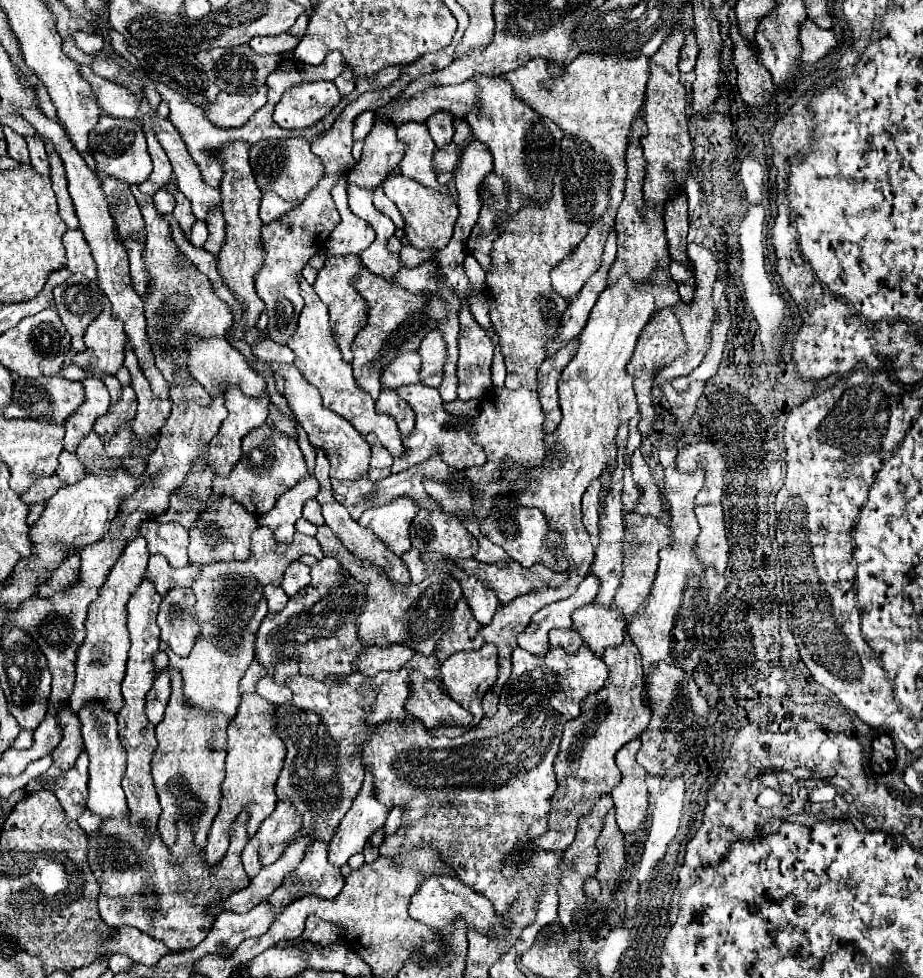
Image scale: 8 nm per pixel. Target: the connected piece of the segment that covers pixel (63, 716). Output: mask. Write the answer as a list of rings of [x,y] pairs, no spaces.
[[[64,701],[64,709],[60,709],[60,725],[64,725],[64,737],[60,741],[60,745],[50,753],[52,755],[52,767],[40,775],[38,779],[30,781],[26,785],[26,791],[38,791],[42,789],[42,781],[56,781],[58,777],[62,777],[78,759],[80,751],[82,751],[82,737],[80,737],[80,719],[72,713],[72,709],[68,709],[68,703]]]

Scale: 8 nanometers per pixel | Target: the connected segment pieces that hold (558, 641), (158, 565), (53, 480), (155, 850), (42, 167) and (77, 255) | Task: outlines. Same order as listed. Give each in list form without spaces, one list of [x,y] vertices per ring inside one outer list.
[[[554,629],[548,635],[548,647],[562,647],[566,653],[576,653],[582,645],[582,639],[572,629]]]
[[[152,555],[150,561],[148,561],[144,579],[152,581],[154,587],[156,587],[156,591],[160,595],[164,595],[174,585],[176,587],[192,587],[192,583],[198,577],[198,573],[200,573],[198,565],[188,565],[188,567],[182,567],[182,569],[174,569],[174,567],[170,567],[170,563],[168,563],[166,557]]]
[[[50,475],[50,477],[38,477],[32,487],[28,489],[28,493],[22,495],[22,501],[26,505],[34,505],[34,503],[44,503],[52,497],[52,493],[56,493],[64,483],[56,477],[56,475]]]
[[[240,813],[232,823],[232,841],[224,861],[216,869],[204,865],[204,851],[196,849],[192,827],[188,821],[176,825],[176,845],[166,847],[160,833],[148,837],[140,825],[132,825],[128,817],[124,821],[102,821],[96,835],[98,865],[102,869],[98,909],[102,919],[112,925],[132,925],[154,939],[164,941],[170,949],[192,949],[210,931],[214,919],[208,917],[208,901],[228,897],[230,893],[248,885],[248,875],[242,867],[242,849],[248,845],[252,835],[248,833],[248,813]]]
[[[26,137],[26,143],[28,143],[32,167],[34,167],[40,175],[48,175],[48,173],[50,173],[50,163],[48,163],[48,155],[46,155],[44,143],[42,143],[40,139],[36,139],[36,137]]]
[[[80,229],[64,233],[64,247],[66,247],[66,269],[70,273],[84,273],[88,279],[96,279],[96,265],[90,255],[90,247],[82,237]]]

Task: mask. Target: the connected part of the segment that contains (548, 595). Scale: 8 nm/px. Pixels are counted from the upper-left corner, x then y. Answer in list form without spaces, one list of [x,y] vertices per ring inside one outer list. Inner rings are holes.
[[[660,265],[654,269],[650,281],[652,283],[648,281],[636,283],[632,281],[632,277],[618,277],[614,285],[608,285],[600,293],[590,313],[590,319],[578,337],[580,339],[578,351],[574,353],[572,361],[562,371],[562,377],[558,383],[562,421],[554,433],[544,437],[544,445],[548,453],[542,465],[532,467],[532,471],[526,471],[522,463],[510,461],[510,457],[504,457],[500,481],[492,481],[490,485],[482,489],[482,493],[478,493],[476,487],[468,481],[468,489],[472,491],[472,503],[474,503],[472,515],[478,521],[482,521],[492,509],[494,505],[492,499],[504,497],[506,493],[508,495],[514,493],[520,505],[538,507],[544,513],[548,527],[562,535],[562,541],[564,541],[562,549],[568,561],[568,569],[564,571],[568,575],[568,581],[562,587],[540,589],[536,593],[516,597],[508,605],[502,605],[488,625],[480,627],[480,637],[486,643],[496,643],[498,661],[500,661],[498,681],[496,685],[492,685],[492,689],[484,695],[484,701],[482,701],[484,717],[492,717],[496,713],[502,685],[506,683],[510,675],[510,667],[512,667],[510,655],[512,655],[512,649],[516,647],[516,637],[529,625],[530,617],[536,611],[540,611],[544,605],[570,597],[580,585],[580,581],[586,577],[588,567],[594,561],[594,547],[590,545],[588,533],[582,525],[580,501],[590,481],[598,479],[604,473],[604,469],[612,467],[616,461],[614,437],[622,423],[622,415],[618,409],[620,403],[616,401],[624,401],[624,421],[630,421],[638,413],[636,395],[632,389],[632,377],[626,373],[626,365],[634,353],[636,339],[656,309],[674,307],[676,297],[680,297],[676,283],[668,277],[664,269],[660,269]]]

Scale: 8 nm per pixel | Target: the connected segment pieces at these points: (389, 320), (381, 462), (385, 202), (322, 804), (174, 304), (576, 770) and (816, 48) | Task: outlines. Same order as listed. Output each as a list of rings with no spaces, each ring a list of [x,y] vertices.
[[[360,265],[358,277],[354,281],[354,289],[364,297],[368,305],[368,321],[366,327],[356,335],[352,343],[352,371],[356,377],[356,385],[360,385],[366,393],[376,397],[380,395],[380,369],[392,361],[402,351],[416,351],[420,341],[426,337],[428,331],[436,329],[438,319],[446,315],[446,303],[440,297],[418,297],[408,293],[406,289],[372,275],[364,265]]]
[[[368,435],[368,445],[372,449],[372,457],[370,457],[370,467],[392,467],[392,455],[380,445],[376,435]]]
[[[378,187],[378,189],[374,191],[374,207],[376,207],[378,211],[382,211],[384,215],[388,215],[388,217],[394,221],[394,225],[396,225],[398,229],[404,227],[404,219],[400,217],[400,211],[398,211],[396,205],[384,195],[382,187]]]
[[[358,673],[346,677],[346,683],[340,687],[330,687],[324,681],[314,681],[302,675],[294,675],[287,679],[287,686],[294,693],[294,697],[286,705],[276,707],[276,717],[278,717],[276,731],[280,739],[286,743],[286,751],[288,751],[286,753],[286,785],[276,787],[276,795],[282,801],[284,797],[288,797],[294,809],[302,815],[302,827],[300,827],[300,833],[296,833],[296,841],[304,837],[304,833],[312,833],[312,841],[330,841],[332,833],[336,833],[342,817],[348,813],[352,801],[356,799],[356,793],[360,791],[360,785],[364,781],[364,767],[360,761],[360,751],[362,751],[362,743],[370,737],[370,731],[372,731],[362,723],[366,715],[364,705],[374,701],[370,691],[368,691],[368,697],[358,693],[358,687],[364,681],[370,681],[370,677],[364,677]]]
[[[130,185],[132,195],[142,211],[146,221],[146,247],[144,247],[144,265],[148,271],[148,293],[142,297],[144,301],[144,317],[146,329],[152,345],[152,353],[156,359],[156,367],[164,375],[168,383],[186,381],[190,377],[184,361],[188,361],[186,353],[186,337],[196,335],[200,339],[224,337],[232,325],[232,315],[228,305],[214,293],[212,283],[206,275],[202,275],[192,263],[186,263],[182,269],[172,265],[172,257],[176,257],[174,241],[168,237],[168,223],[158,215],[152,205],[152,197],[142,195],[138,185]]]
[[[624,631],[622,645],[616,645],[612,649],[606,649],[602,655],[602,661],[608,667],[608,681],[598,693],[590,693],[580,703],[580,715],[564,725],[564,735],[560,743],[560,753],[556,757],[556,775],[558,775],[558,789],[552,797],[552,811],[548,813],[548,831],[536,839],[536,845],[544,851],[564,851],[576,835],[578,819],[582,815],[588,815],[594,807],[594,803],[604,795],[610,793],[620,783],[620,769],[614,763],[614,755],[618,749],[630,741],[632,737],[640,737],[640,733],[646,729],[650,721],[650,707],[642,699],[644,691],[644,675],[642,675],[642,663],[640,663],[640,651],[636,645],[632,645],[632,639]]]
[[[810,19],[800,23],[800,43],[802,43],[802,61],[816,63],[826,53],[830,53],[838,45],[838,37],[832,29],[822,29]]]

